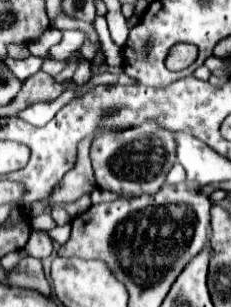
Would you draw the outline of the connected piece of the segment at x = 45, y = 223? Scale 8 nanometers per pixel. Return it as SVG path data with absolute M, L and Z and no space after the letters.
M44 213L33 217L31 220L32 228L36 230L51 230L56 226L50 213Z

